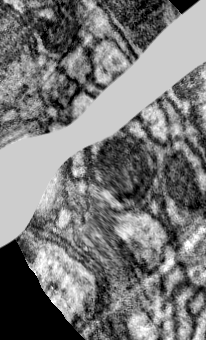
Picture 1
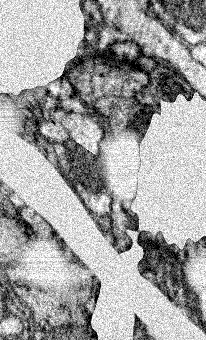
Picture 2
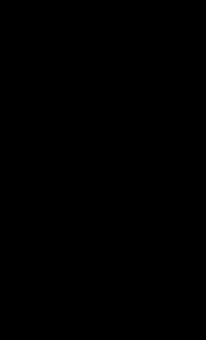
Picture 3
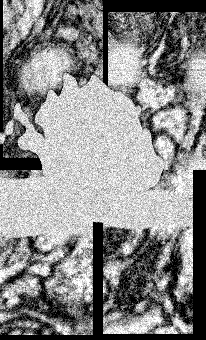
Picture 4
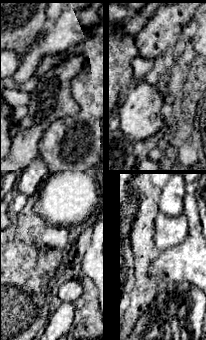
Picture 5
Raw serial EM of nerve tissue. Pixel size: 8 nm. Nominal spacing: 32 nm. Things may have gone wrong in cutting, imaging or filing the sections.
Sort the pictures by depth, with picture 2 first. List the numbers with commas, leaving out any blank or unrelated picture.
2, 1, 4, 5

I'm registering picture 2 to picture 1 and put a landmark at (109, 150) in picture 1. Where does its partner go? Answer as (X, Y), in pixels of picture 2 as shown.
(90, 186)

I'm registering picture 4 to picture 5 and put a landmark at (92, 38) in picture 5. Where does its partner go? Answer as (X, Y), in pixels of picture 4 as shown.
(80, 306)

